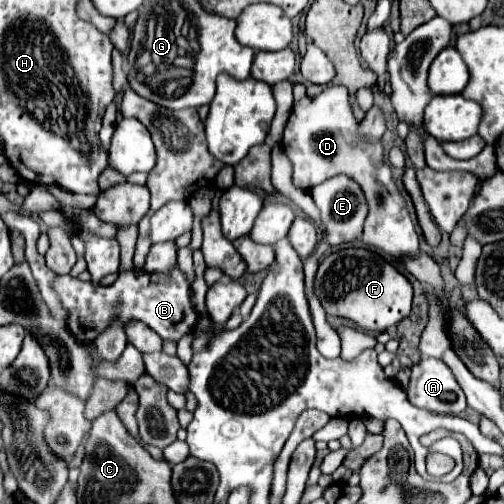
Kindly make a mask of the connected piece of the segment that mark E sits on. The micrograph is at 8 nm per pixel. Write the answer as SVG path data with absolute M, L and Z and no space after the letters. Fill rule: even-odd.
M345 175L331 177L329 181L313 187L311 197L321 211L321 223L325 227L325 237L327 237L329 245L349 243L361 235L363 221L367 217L367 203L365 203L365 197L363 197L359 185L353 179L347 179Z

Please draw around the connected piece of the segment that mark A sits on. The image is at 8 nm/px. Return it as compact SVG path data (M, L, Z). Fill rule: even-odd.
M423 357L413 365L407 395L413 405L433 413L459 415L467 409L465 393L441 359Z

